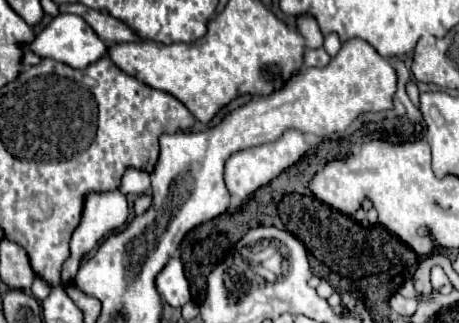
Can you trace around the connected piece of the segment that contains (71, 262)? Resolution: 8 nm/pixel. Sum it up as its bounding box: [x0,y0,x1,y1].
[63,190,129,282]

